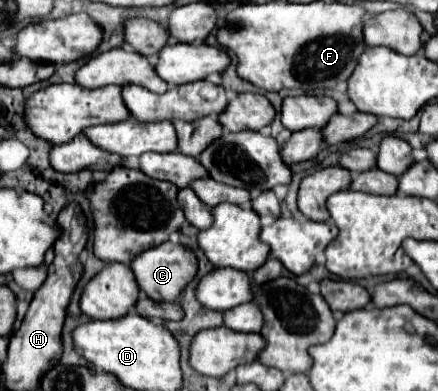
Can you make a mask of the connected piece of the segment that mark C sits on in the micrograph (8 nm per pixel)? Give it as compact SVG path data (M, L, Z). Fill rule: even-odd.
M171 241L161 243L159 247L147 249L145 253L133 257L133 261L129 263L139 289L153 301L175 301L177 295L181 293L181 289L195 277L197 271L197 259L195 255L183 247L183 245L175 245Z

